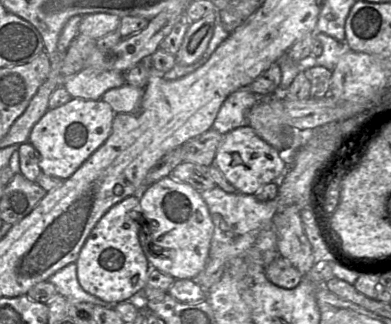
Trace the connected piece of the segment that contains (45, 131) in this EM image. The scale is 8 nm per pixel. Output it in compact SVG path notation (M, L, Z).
M72 98L66 104L48 109L31 130L28 142L39 153L42 173L62 180L75 171L107 140L115 112L102 99Z

